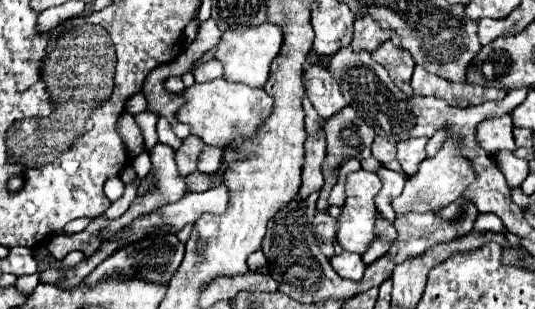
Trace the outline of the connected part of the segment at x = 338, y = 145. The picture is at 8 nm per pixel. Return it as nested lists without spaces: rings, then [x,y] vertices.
[[[347,106],[347,110],[341,110],[341,114],[335,114],[333,118],[325,120],[325,132],[327,132],[327,158],[325,158],[325,166],[323,166],[323,178],[325,178],[325,184],[321,188],[321,196],[317,200],[317,210],[319,212],[327,212],[329,208],[329,194],[337,182],[337,174],[339,174],[339,168],[343,162],[347,162],[349,158],[357,158],[357,160],[367,160],[371,156],[371,144],[373,144],[373,138],[375,138],[375,132],[371,126],[367,126],[359,116],[357,112]]]

